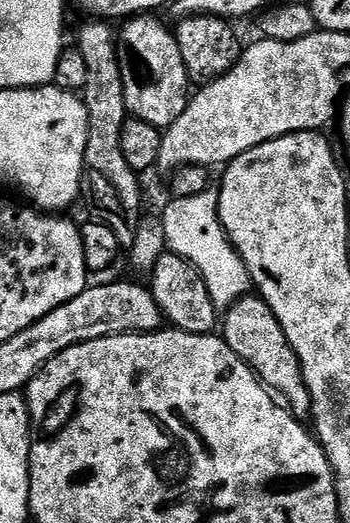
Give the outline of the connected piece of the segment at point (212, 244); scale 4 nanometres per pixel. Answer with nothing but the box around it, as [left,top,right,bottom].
[160,192,252,312]

